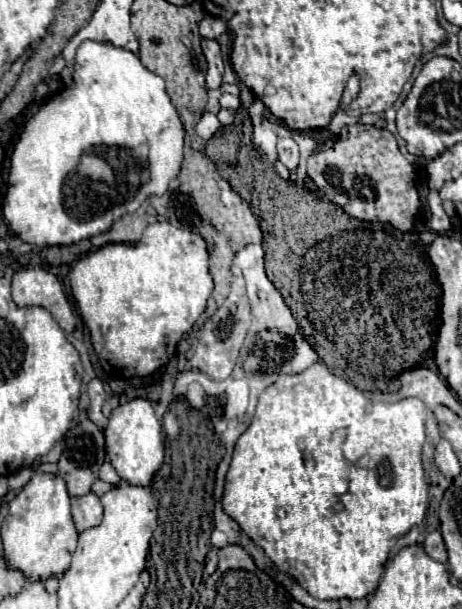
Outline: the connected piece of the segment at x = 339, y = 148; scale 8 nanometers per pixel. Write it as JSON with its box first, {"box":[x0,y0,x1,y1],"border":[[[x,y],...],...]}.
{"box":[307,123,421,231],"border":[[[361,123],[345,125],[333,147],[309,157],[307,175],[325,199],[355,219],[391,223],[399,231],[409,231],[421,211],[413,165],[401,155],[395,135],[387,129]]]}

